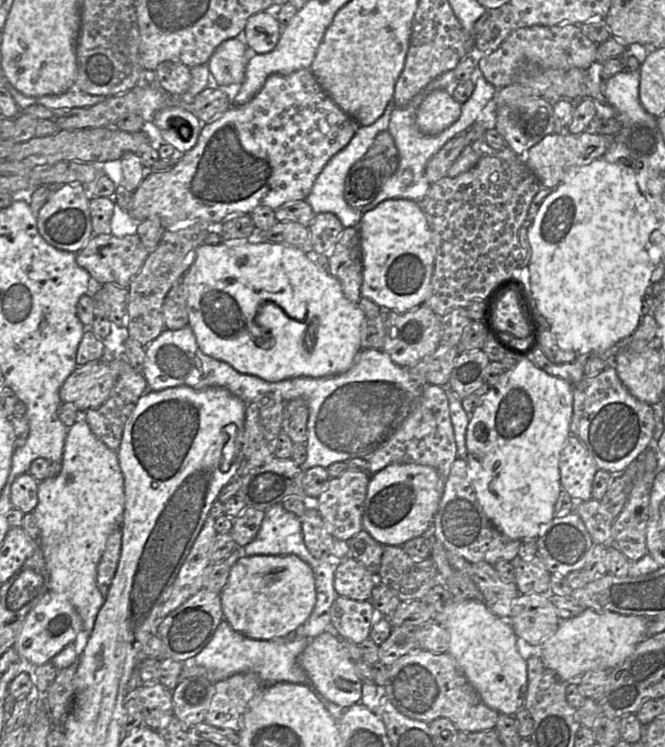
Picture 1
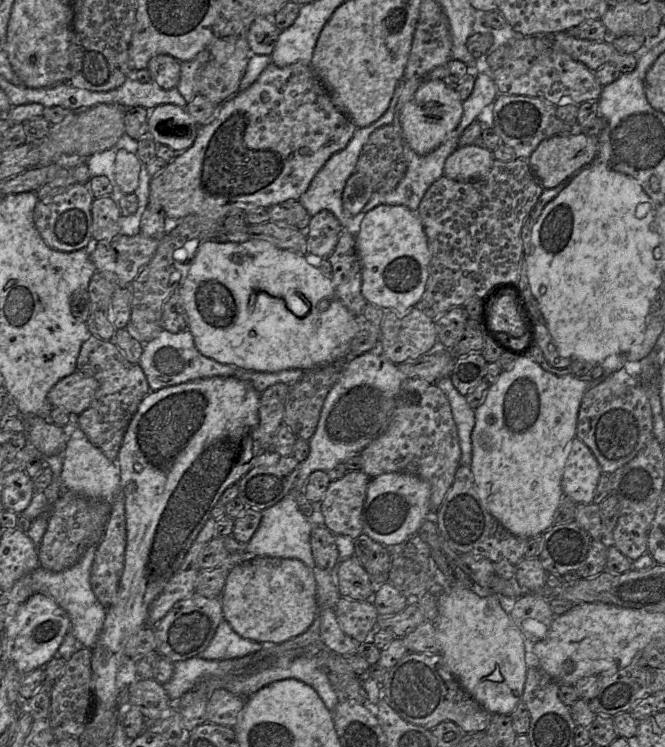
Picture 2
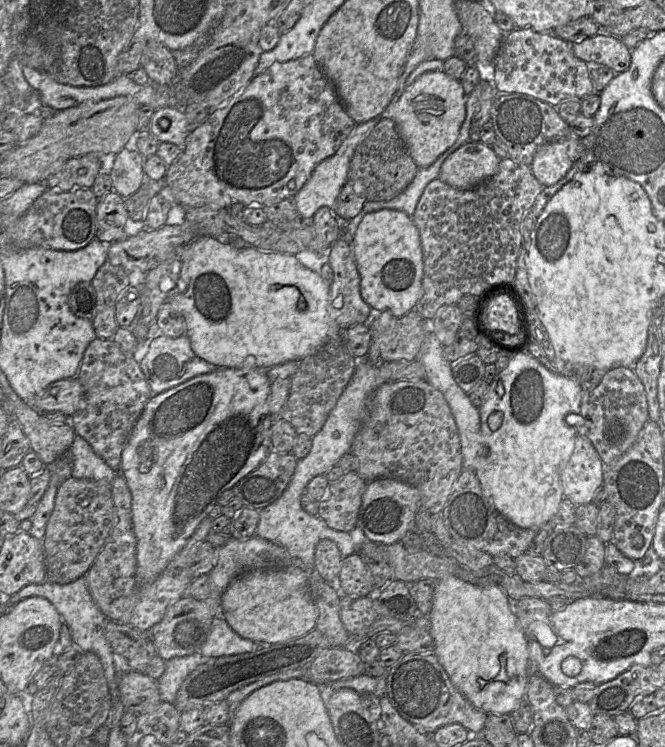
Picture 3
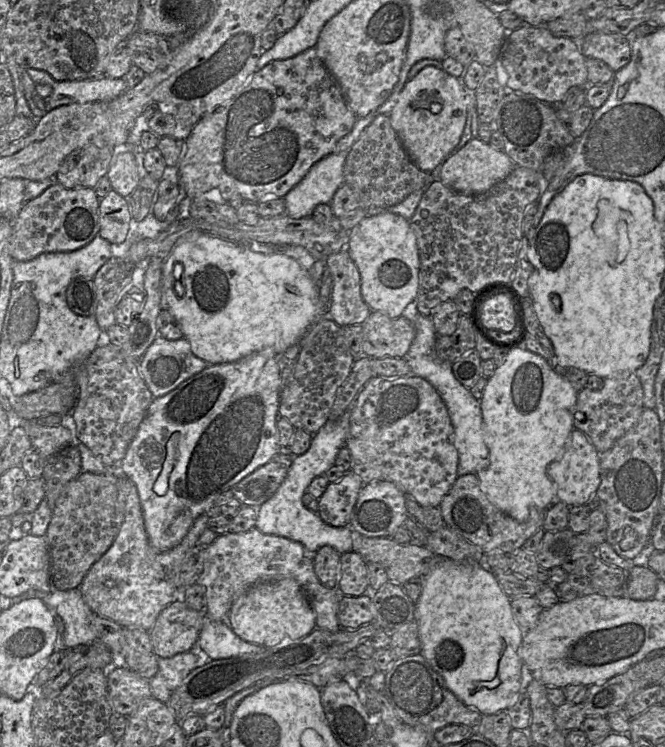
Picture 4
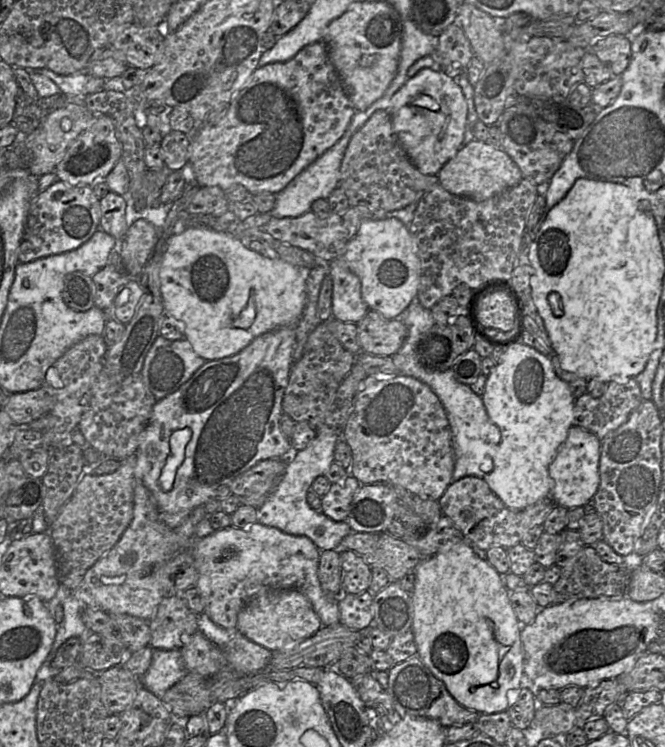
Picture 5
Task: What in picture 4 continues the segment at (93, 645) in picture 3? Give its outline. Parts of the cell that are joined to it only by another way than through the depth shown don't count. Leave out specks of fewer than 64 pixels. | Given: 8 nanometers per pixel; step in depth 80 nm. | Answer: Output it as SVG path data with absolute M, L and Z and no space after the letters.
M79 588L50 592L30 590L21 596L12 598L12 605L28 598L39 598L53 607L64 621L63 641L66 648L91 643L98 639L91 620L93 611L85 602Z

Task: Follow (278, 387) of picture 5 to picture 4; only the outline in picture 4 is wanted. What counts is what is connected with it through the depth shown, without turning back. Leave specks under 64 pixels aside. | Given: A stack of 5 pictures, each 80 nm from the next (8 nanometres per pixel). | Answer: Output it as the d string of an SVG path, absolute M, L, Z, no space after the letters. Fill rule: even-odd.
M254 353L236 362L210 364L173 391L153 399L121 462L121 473L133 481L138 490L145 530L154 548L166 551L177 546L195 520L216 503L222 492L269 462L282 449L276 425L280 394L277 356ZM173 433L180 435L176 464L169 476L167 493L160 496L154 491L154 484L163 469L167 444Z

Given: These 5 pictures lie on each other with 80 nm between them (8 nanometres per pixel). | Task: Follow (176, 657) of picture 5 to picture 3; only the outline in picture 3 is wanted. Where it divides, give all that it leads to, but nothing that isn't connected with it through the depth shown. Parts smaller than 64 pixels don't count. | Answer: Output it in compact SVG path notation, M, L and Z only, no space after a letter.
M200 652L167 660L165 671L157 680L161 701L174 704L177 692L184 680L197 667L208 661L209 658L202 656Z

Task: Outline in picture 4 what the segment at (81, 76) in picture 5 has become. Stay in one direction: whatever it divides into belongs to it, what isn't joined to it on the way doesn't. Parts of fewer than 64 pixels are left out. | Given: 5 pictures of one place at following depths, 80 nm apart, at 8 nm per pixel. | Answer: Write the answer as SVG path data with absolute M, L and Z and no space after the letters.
M33 68L25 71L35 84L49 85L51 95L44 99L48 110L69 104L111 101L127 90L123 78L56 81L47 72Z

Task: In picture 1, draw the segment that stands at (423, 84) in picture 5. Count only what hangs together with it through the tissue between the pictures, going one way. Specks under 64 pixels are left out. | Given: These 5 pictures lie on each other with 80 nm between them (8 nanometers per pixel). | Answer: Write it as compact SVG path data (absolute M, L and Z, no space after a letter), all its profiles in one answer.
M434 90L420 104L416 125L424 134L437 135L459 119L461 105L452 97L450 90Z

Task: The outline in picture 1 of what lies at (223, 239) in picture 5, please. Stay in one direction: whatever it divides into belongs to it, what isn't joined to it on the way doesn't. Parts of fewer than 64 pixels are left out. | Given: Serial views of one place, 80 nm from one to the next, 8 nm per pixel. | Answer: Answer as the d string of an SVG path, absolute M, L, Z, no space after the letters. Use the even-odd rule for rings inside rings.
M255 237L247 240L224 241L217 245L202 243L196 249L194 262L183 276L183 280L187 289L189 327L196 336L200 350L214 359L226 362L240 373L254 375L268 382L279 382L296 377L329 377L347 372L362 350L362 326L367 319L364 312L358 304L352 303L344 296L340 282L334 276L324 272L318 263L312 262L306 253L293 245L260 242L256 241ZM311 323L315 323L315 341L311 349L308 349L305 345L305 337Z

